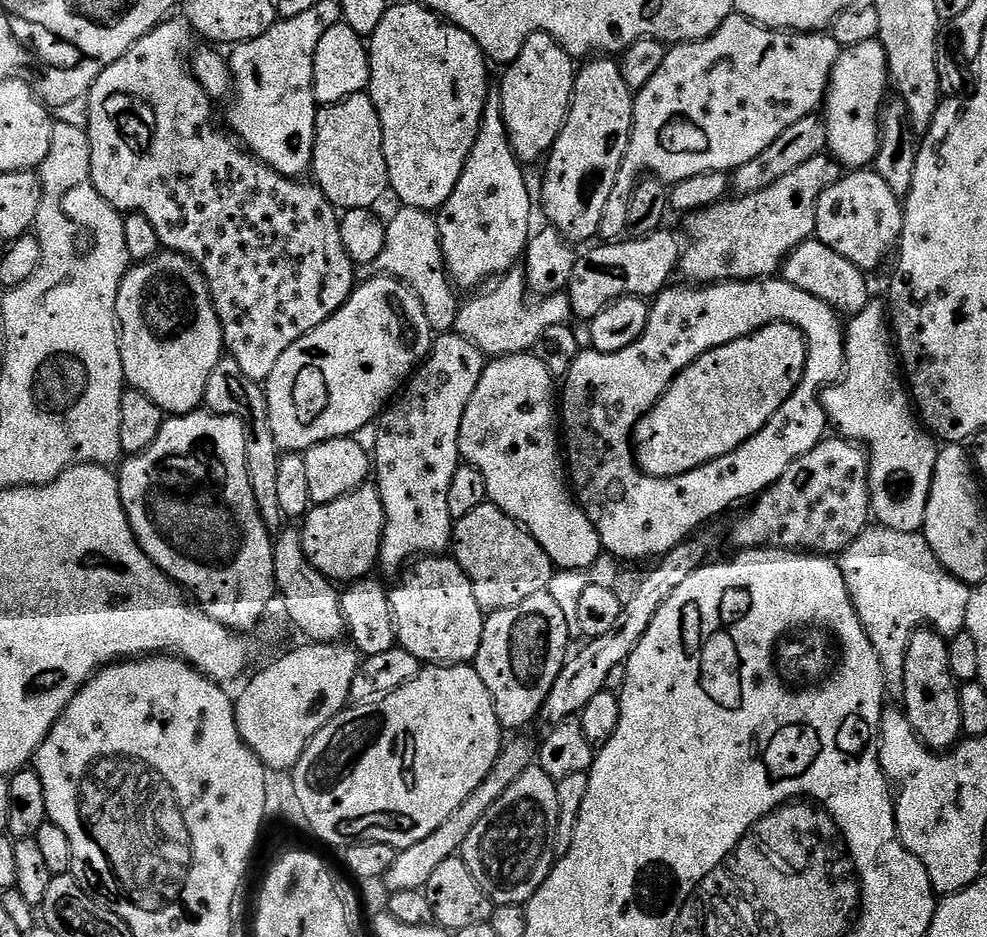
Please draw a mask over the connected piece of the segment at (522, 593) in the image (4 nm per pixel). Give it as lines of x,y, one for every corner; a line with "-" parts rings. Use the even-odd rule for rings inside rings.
491,502
478,506
478,510
470,510
466,518
455,521
450,552
466,578
470,578
474,598
478,598
478,606
486,614
510,610
510,606
518,606
518,602
526,602
526,598
545,591
554,573
546,550
538,546
517,520
511,520

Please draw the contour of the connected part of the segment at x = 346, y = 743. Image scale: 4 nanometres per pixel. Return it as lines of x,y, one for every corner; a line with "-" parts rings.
466,664
421,667
419,674
409,684
394,690
394,694
382,698
376,704
361,708
355,706
345,708
306,746
302,758
297,762
291,775
294,790
297,791
298,799
305,811
311,835
314,834
318,839
333,844
337,850
343,850
349,844
369,844
370,842
382,842
399,850
414,846
414,842
422,842
422,838
426,838
426,834
434,834
434,830
438,830
438,826
442,826
442,822
446,822
446,818
450,818
450,814
454,814
454,810
458,810
458,806
462,806
462,802
466,802
466,798
470,798
470,794
478,790
486,774
490,774
494,762
500,756
502,747
500,735
502,735
502,729
498,722
498,714
494,710
492,695
490,690
486,690
475,667

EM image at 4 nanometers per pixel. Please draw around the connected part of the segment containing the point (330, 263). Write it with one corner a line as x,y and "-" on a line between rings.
169,18
152,32
145,34
137,44
130,46
130,50
126,50
126,54
122,54
122,58
118,58
118,62
106,66
106,70
102,70
99,78
92,83
92,88
86,97
90,178
94,182
94,190
98,190
98,194
102,194
102,198
106,198
106,202
110,202
110,206
117,212
121,214
138,212
146,218
146,222
150,222
150,226
154,226
154,234
158,234
161,249
177,252
180,256
187,256
195,262
197,268
204,273
204,281
208,283
208,293
212,296
212,305
224,335
225,353
234,362
238,362
238,367
242,370
242,374
246,374
246,378
257,382
267,382
274,366
278,366
278,358
282,358
282,354
286,354
286,350
290,350
290,346
294,346
298,338
322,326
326,318
333,316
347,302
357,283
356,268
342,246
337,209
328,203
322,189
315,183
303,184
305,182
303,179
283,176
272,168
267,168
223,127
222,129
216,128
216,120
212,117
214,102
196,81
191,67
186,63
186,56
180,53
188,44
189,25
177,20

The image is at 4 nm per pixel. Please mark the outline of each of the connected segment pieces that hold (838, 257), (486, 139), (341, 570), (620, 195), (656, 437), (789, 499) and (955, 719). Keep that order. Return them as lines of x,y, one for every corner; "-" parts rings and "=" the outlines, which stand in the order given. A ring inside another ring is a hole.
810,239
792,251
784,260
782,278
790,282
790,286
798,286
798,290
806,290
806,294
814,294
814,298
822,298
829,306
845,317
856,315
870,302
868,296
868,280
865,269
854,266
850,258
842,258
842,254
834,254
830,246
818,239
=
489,91
482,122
478,126
478,138
474,138
470,158
466,158
466,166
462,166
462,178
458,178
454,194
446,198
435,217
445,270
457,289
479,289
493,278
513,271
523,257
534,232
534,196
528,193
523,171
525,169
514,154
506,134
499,91
=
365,482
350,494
329,504
317,504
308,510
299,529
300,545
309,564
333,582
355,582
365,579
380,557
380,542
384,532
384,507
375,483
=
733,14
726,17
722,26
706,39
671,45
658,74
654,74
654,78
635,93
632,137
628,140
618,178
614,178
614,190
610,190
610,198
606,198
606,206
602,210
599,239
604,242
621,239
627,229
627,210
632,192
642,178
655,177
661,184
671,186
686,178
694,178
694,174
731,174
746,166
750,158
758,158
758,154
782,138
782,133
790,130
794,122
802,122
802,118
813,115
828,95
832,67
842,51
842,44
828,35
832,34
763,28
745,16
=
767,324
753,336
718,346
679,372
659,402
636,424
636,462
647,476
681,476
711,460
722,458
751,436
757,436
780,415
780,407
794,394
804,377
808,344
792,324
=
835,439
821,440
814,450
802,454
802,458
798,458
776,484
755,497
753,508
732,528
732,540
737,549
786,548
803,549
809,554
839,554
869,527
872,495
868,493
868,453
851,440
=
918,630
910,638
904,663
903,711
908,713
910,726
927,748
934,752
951,750
960,743
964,727
960,709
960,690
950,670
948,640
935,630

